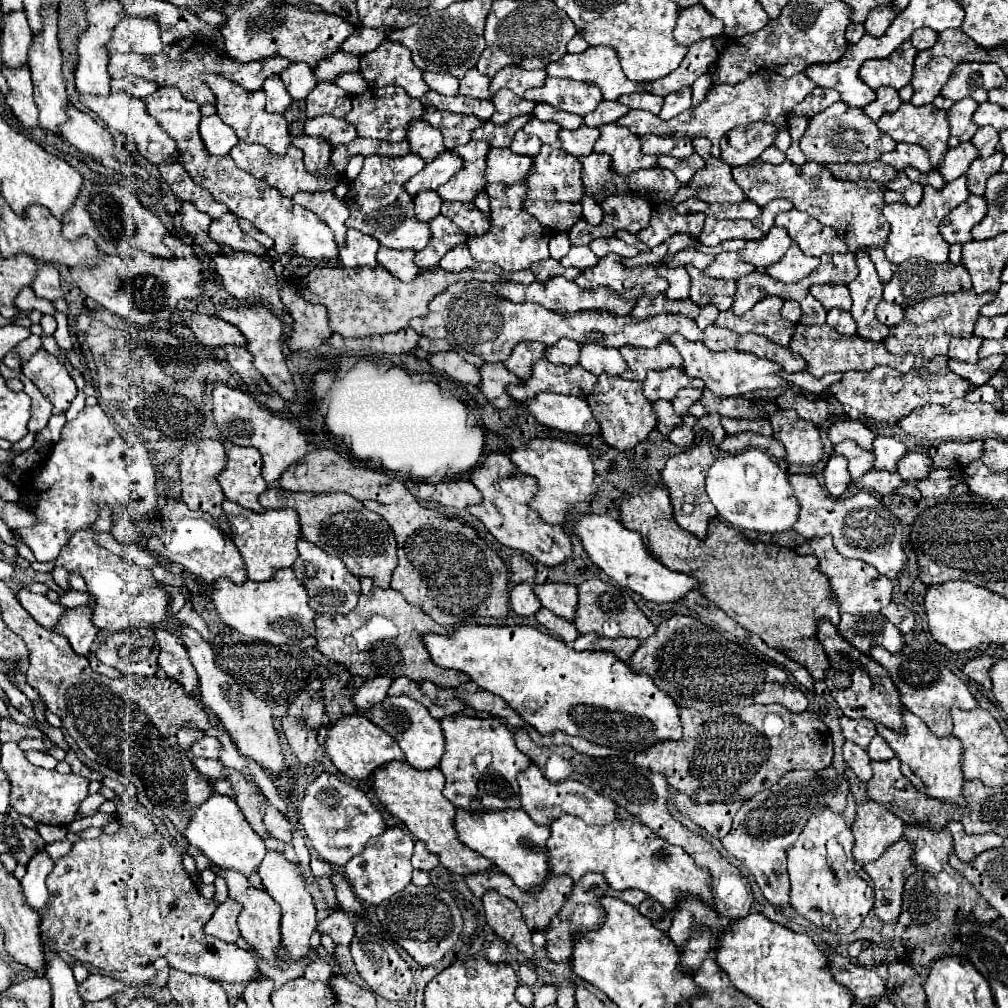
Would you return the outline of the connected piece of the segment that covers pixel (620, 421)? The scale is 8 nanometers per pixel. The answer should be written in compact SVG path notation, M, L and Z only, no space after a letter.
M603 373L597 377L597 387L587 397L587 403L593 411L593 417L601 425L601 437L605 439L607 445L615 447L617 451L631 451L637 443L641 443L651 433L651 429L657 423L651 403L641 395L639 381L625 381L621 377Z

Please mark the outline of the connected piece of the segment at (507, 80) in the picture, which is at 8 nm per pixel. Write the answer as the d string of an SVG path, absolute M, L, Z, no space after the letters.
M505 67L505 71L497 71L497 75L491 79L489 93L495 95L501 87L507 87L513 93L517 93L519 97L523 97L523 93L527 89L541 87L545 83L545 77L547 77L547 73L543 69L521 71L521 67Z

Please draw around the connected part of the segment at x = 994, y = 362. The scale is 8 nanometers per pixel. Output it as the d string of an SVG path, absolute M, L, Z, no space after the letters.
M991 355L991 357L987 357L987 359L979 359L977 363L957 363L957 361L949 361L949 367L957 373L957 375L961 375L963 379L967 379L967 381L971 381L973 385L985 385L985 383L989 383L989 379L999 371L999 367L1001 367L1001 363L1005 361L1005 355Z

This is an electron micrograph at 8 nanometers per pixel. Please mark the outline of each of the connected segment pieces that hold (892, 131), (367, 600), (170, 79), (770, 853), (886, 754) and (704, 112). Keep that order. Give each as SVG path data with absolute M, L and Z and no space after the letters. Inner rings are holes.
M903 103L899 107L899 111L895 113L889 113L889 115L883 115L879 121L877 121L877 127L887 133L891 139L895 139L897 143L915 143L915 145L921 145L927 149L929 153L929 161L933 165L933 169L939 169L941 163L943 163L943 157L947 153L947 139L949 139L949 121L947 121L947 113L933 107L933 105L923 105L923 107L917 107L913 103Z
M373 587L371 595L359 595L359 603L347 615L317 615L315 617L315 639L317 649L331 661L343 663L353 675L365 679L375 675L409 677L413 681L429 679L437 687L459 687L469 677L459 671L433 667L425 645L421 643L423 633L449 633L443 625L435 623L429 615L421 613L419 607L409 605L399 591Z
M185 37L177 43L165 45L161 53L157 55L139 55L139 53L113 53L111 61L109 61L109 71L111 77L125 77L125 75L137 75L149 81L155 81L157 85L165 87L179 87L179 91L183 93L185 99L195 101L199 105L209 103L209 87L205 87L205 83L201 83L201 75L203 73L219 73L225 75L227 79L233 79L235 83L239 83L241 87L249 89L249 91L257 91L263 89L263 81L269 75L279 75L285 67L289 67L289 61L285 57L269 57L269 59L261 59L261 61L253 61L253 63L235 63L231 57L225 55L223 45L217 43L217 39L211 37ZM213 49L221 49L221 51L213 51Z
M829 765L821 771L789 771L779 783L765 791L759 791L737 811L733 819L733 829L721 839L721 843L725 845L729 855L743 861L745 867L755 875L755 881L761 887L765 899L775 909L789 909L791 883L787 875L787 849L793 847L811 813L829 807L833 813L841 815L847 807L847 795L849 781L843 769L837 771L833 765Z
M875 735L875 737L873 737L873 741L871 741L871 745L869 745L867 753L869 753L869 757L871 757L873 761L885 761L885 759L895 757L893 749L891 749L891 747L889 747L889 745L879 737L879 735Z
M759 71L757 75L751 75L749 79L745 79L745 83L737 83L737 85L721 85L715 83L705 101L689 111L683 111L681 115L673 117L671 121L663 121L657 115L649 113L649 111L629 111L625 117L621 117L617 123L627 127L629 131L633 131L635 135L673 135L675 139L683 139L683 137L707 137L711 139L711 154L714 157L720 157L721 149L719 149L719 141L729 129L737 127L737 125L747 125L747 123L757 123L757 121L765 121L765 123L775 123L779 127L777 137L773 141L773 147L777 147L779 151L787 151L791 145L791 135L787 129L787 115L793 111L793 107L797 103L801 103L817 85L805 77L805 73L797 73L793 77L781 77L779 73L775 73L773 77L773 87L769 87L769 83L765 83L763 77L765 71Z

